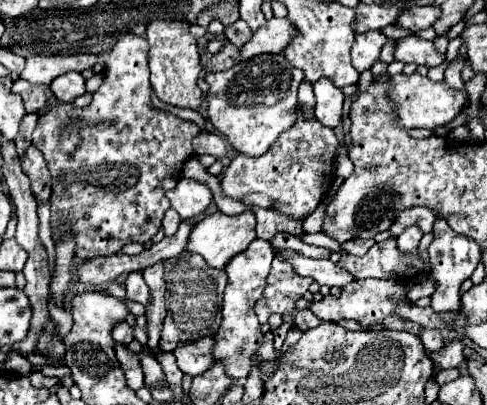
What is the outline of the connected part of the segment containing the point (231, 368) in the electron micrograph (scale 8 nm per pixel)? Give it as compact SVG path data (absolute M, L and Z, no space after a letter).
M255 239L245 251L241 251L233 259L229 259L229 263L225 265L225 273L229 279L227 279L227 287L225 287L225 295L223 295L223 309L221 309L223 321L221 321L221 327L217 329L217 333L213 335L215 345L213 345L211 355L215 361L223 363L225 373L231 379L249 375L252 367L251 357L263 343L263 333L261 333L253 307L265 289L265 279L271 271L271 261L273 261L271 243L263 241L263 239Z

